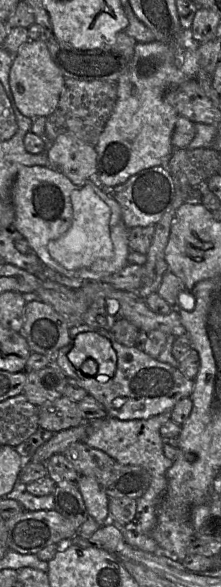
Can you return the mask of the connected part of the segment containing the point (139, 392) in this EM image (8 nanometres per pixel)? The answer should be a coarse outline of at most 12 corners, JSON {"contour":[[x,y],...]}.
{"contour":[[108,330],[113,377],[99,382],[55,363],[108,417],[148,419],[192,394],[194,380]]}

